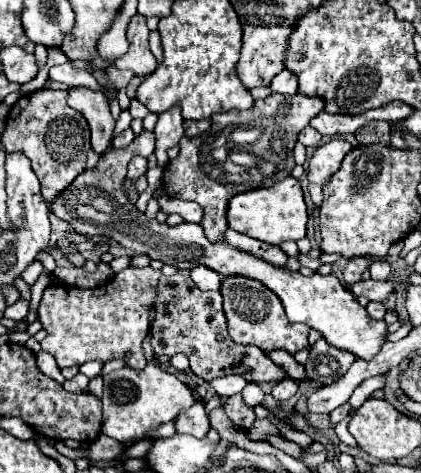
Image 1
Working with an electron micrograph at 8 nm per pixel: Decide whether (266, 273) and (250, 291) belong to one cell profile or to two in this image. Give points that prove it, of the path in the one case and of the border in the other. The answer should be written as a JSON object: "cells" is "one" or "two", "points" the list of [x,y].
{"cells":"two","points":[[223,277],[245,276],[245,279],[260,282],[260,284],[263,284],[269,291],[274,292],[280,299],[290,322],[304,323],[311,328]]}

